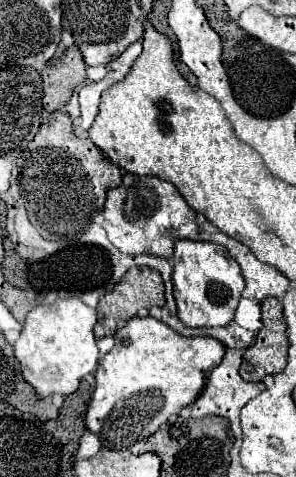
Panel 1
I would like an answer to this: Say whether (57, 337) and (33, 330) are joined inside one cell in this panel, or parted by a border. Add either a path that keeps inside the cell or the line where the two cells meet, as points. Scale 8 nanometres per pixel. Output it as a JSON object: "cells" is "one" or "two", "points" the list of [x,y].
{"cells":"one","points":[[41,327]]}

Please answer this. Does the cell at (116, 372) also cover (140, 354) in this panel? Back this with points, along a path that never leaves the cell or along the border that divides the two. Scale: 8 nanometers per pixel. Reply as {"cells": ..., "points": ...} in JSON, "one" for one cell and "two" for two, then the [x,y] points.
{"cells":"one","points":[[131,365]]}

